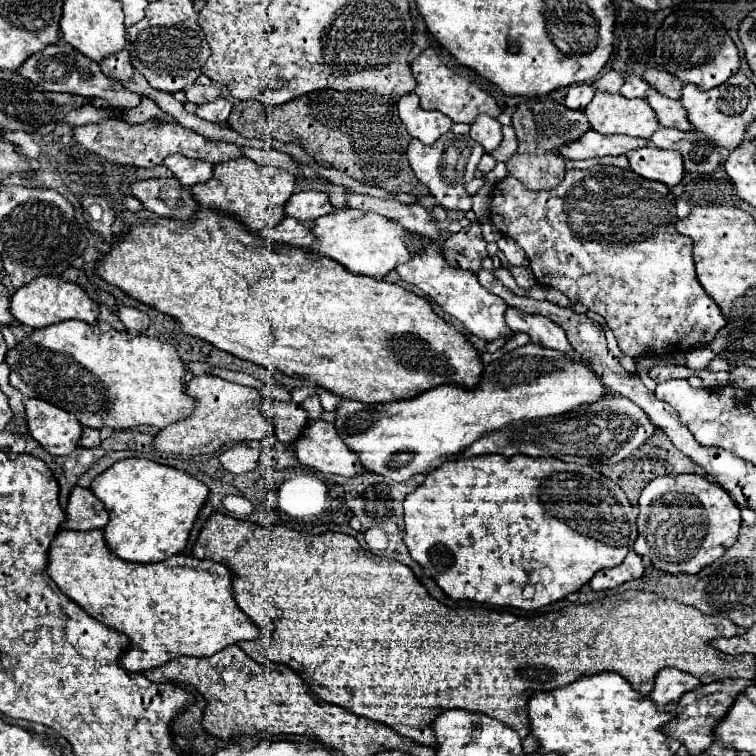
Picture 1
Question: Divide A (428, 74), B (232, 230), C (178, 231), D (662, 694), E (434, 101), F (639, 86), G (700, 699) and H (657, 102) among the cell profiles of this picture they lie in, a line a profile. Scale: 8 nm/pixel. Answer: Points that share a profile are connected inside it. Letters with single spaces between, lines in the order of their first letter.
A E
B C
D
F
G
H

